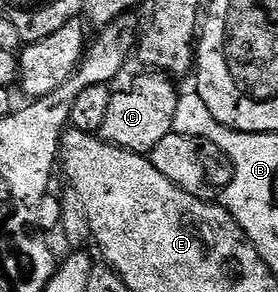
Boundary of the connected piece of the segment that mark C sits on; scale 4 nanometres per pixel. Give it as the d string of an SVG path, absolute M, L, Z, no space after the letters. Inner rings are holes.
M146 71L143 74L143 77L131 83L130 89L122 89L119 93L117 90L111 96L108 116L104 118L100 136L109 145L146 155L156 147L156 143L160 143L160 139L164 139L164 135L174 132L176 103L180 93L174 90L175 82L169 76L157 71Z

